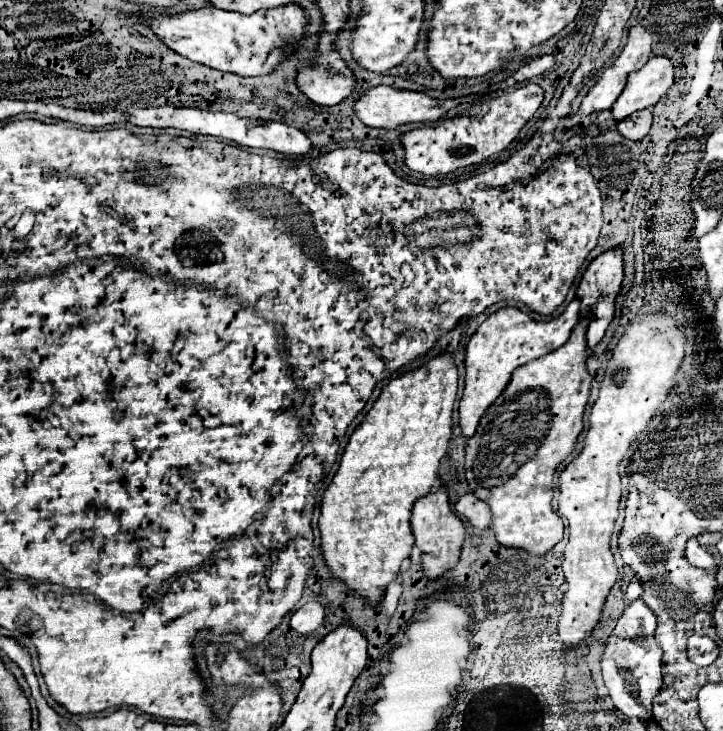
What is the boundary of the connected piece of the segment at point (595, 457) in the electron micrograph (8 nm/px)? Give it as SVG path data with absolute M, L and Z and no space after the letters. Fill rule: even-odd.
M647 307L641 309L641 319L625 329L625 335L613 349L599 397L589 413L589 429L583 447L559 475L559 515L569 523L569 543L561 565L567 591L557 623L557 633L565 647L577 647L583 637L593 631L603 601L617 581L611 533L621 499L619 463L631 449L633 439L639 439L649 427L657 407L675 385L675 373L685 355L683 345L685 337L671 317L653 313Z

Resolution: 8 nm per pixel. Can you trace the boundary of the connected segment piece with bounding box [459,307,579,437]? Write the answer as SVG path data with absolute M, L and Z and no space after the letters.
M501 307L479 325L479 329L473 333L465 347L467 375L465 391L459 403L459 425L465 437L471 437L475 433L481 415L501 395L501 391L511 379L511 373L517 367L559 349L569 339L571 329L577 321L579 309L565 309L559 317L551 321L535 321L517 307Z

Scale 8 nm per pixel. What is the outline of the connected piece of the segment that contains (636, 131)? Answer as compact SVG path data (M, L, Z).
M643 109L643 111L633 113L631 117L625 117L623 121L619 121L617 129L619 129L619 133L623 137L627 137L631 141L639 141L639 139L643 139L649 133L651 119L653 119L653 115L647 109Z

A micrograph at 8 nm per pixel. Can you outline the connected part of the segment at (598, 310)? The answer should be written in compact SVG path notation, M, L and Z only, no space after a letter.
M613 247L605 253L601 253L599 257L595 257L587 271L583 273L583 279L579 283L579 289L577 289L577 297L581 299L581 317L589 317L591 323L589 323L589 329L587 329L587 343L589 347L595 347L603 335L605 335L605 329L607 325L611 323L613 319L613 311L615 311L615 299L621 291L621 283L623 283L623 251L621 247Z

